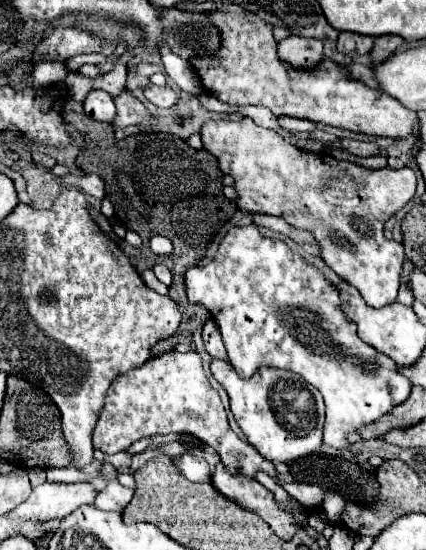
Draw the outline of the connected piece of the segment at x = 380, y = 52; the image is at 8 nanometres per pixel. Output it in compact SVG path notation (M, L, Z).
M382 35L382 37L376 37L374 39L374 47L370 51L370 61L372 65L380 65L380 61L386 61L400 45L404 43L402 37L398 35Z

